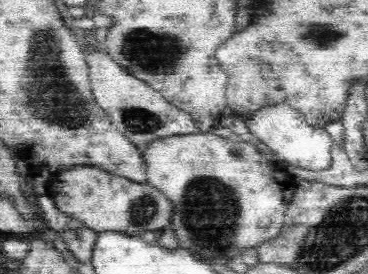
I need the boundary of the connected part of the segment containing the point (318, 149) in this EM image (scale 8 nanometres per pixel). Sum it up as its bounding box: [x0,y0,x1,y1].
[246,103,333,170]

